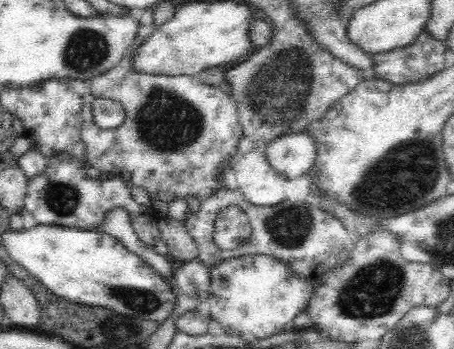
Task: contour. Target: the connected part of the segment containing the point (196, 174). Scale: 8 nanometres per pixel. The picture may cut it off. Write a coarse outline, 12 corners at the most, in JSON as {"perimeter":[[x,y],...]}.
{"perimeter":[[145,35],[89,81],[86,161],[153,200],[225,189],[242,137],[229,91],[130,73]]}

